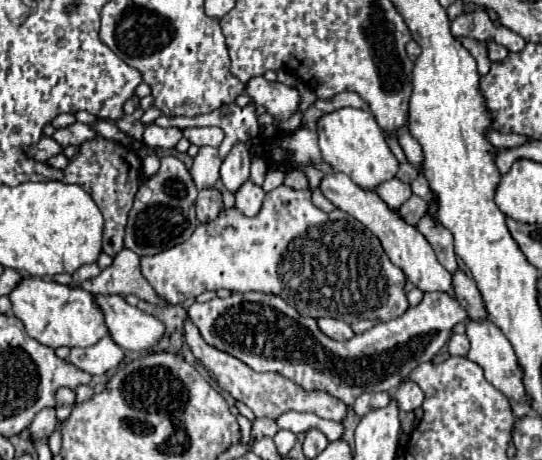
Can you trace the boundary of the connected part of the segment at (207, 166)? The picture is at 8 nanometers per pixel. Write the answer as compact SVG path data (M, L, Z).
M199 147L199 153L193 159L191 175L197 189L215 185L215 181L219 179L219 155L215 147Z

